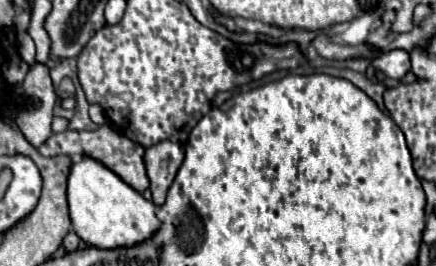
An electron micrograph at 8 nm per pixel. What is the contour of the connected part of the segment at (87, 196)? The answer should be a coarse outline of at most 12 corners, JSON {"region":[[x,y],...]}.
{"region":[[101,161],[71,163],[73,231],[101,249],[159,229],[153,201]]}

